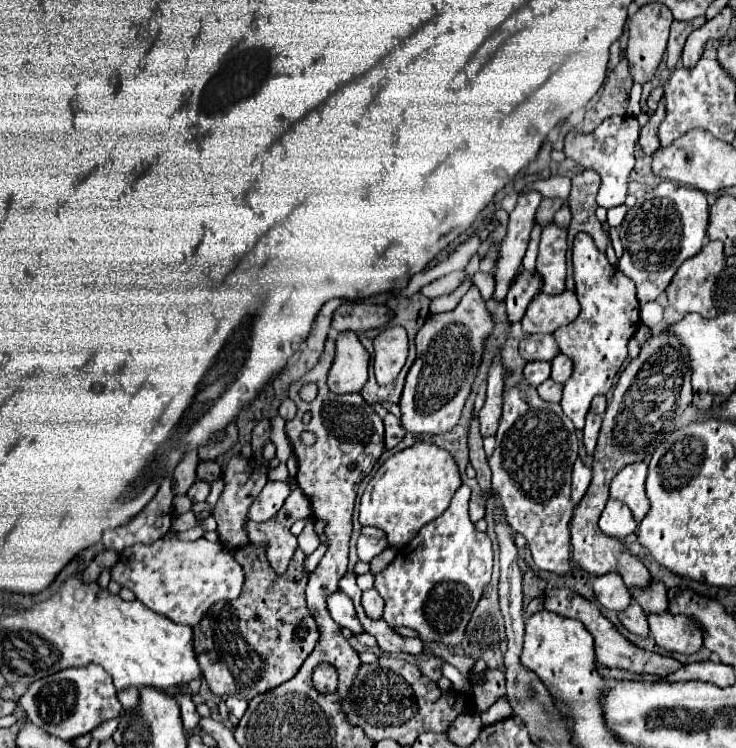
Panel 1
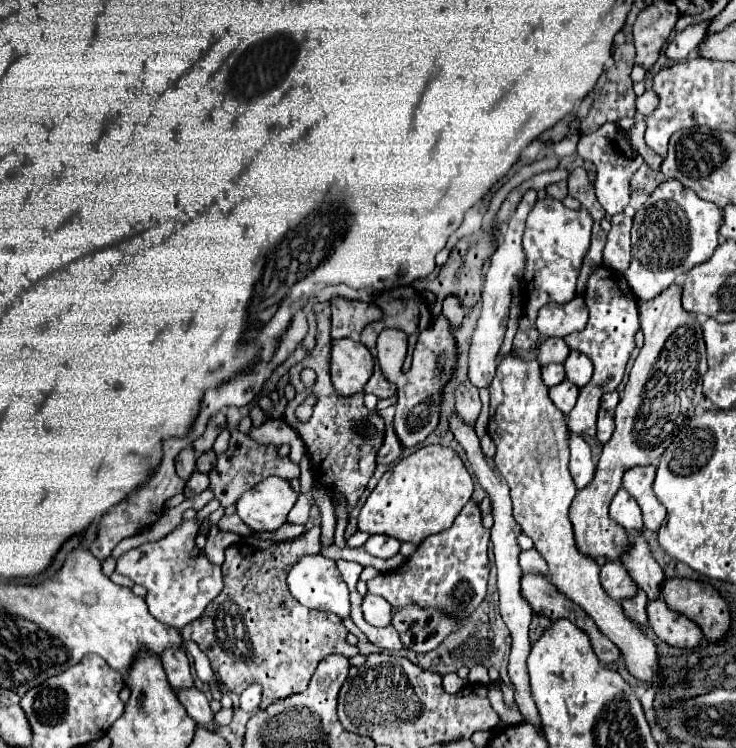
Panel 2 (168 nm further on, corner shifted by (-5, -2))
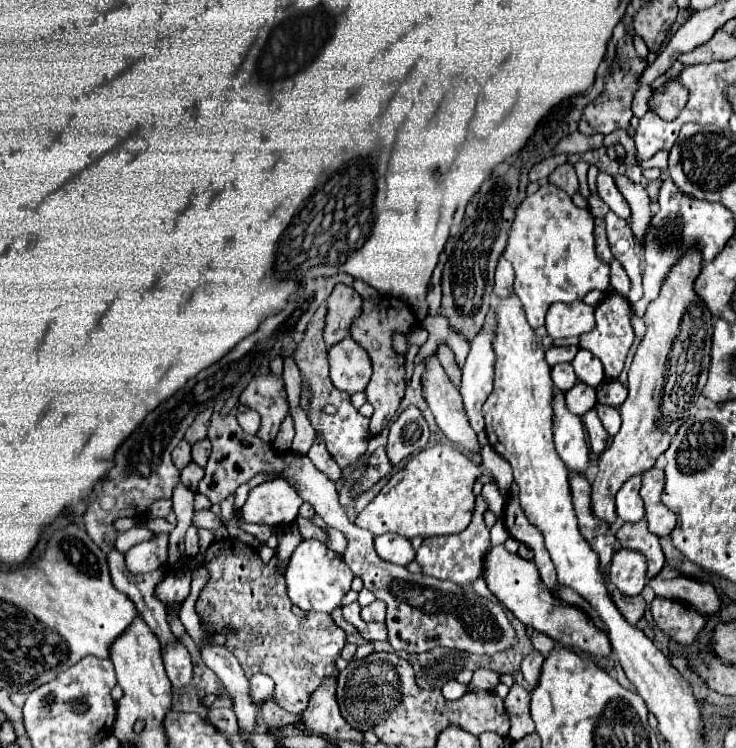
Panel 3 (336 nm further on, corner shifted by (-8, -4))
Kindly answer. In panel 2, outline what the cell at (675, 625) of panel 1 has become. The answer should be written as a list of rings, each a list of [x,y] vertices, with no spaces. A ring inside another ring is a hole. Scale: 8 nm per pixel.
[[[660,598],[656,602],[648,602],[646,606],[648,622],[654,634],[676,648],[696,648],[702,640],[702,630],[690,618],[672,612],[666,602]]]

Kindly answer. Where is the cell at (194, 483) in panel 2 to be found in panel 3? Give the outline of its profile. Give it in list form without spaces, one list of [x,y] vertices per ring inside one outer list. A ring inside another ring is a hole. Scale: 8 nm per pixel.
[[[189,462],[189,464],[181,470],[181,482],[183,482],[187,488],[191,488],[193,492],[197,490],[199,478],[203,478],[203,468],[199,468],[195,462]]]

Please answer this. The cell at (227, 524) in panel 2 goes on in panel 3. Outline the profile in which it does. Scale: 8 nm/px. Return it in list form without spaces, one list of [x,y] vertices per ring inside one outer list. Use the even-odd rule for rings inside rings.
[[[197,510],[193,514],[193,522],[191,522],[195,528],[207,528],[207,530],[215,530],[215,528],[221,528],[221,522],[219,518],[211,512],[211,510]]]

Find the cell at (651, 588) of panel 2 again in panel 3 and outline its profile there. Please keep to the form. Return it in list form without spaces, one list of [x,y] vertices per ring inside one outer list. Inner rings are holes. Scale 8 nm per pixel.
[[[645,518],[635,522],[635,524],[629,524],[629,522],[623,524],[617,530],[617,542],[621,548],[639,550],[647,556],[647,562],[649,562],[647,578],[657,576],[657,572],[661,572],[661,568],[665,566],[665,556],[663,556],[663,550],[659,546],[659,536],[649,532]]]

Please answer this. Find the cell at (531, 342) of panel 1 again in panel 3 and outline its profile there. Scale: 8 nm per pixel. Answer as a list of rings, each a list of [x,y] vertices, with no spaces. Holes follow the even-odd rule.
[[[553,346],[545,354],[547,364],[555,366],[555,364],[561,364],[561,362],[571,362],[575,358],[577,350],[579,350],[577,346]]]

